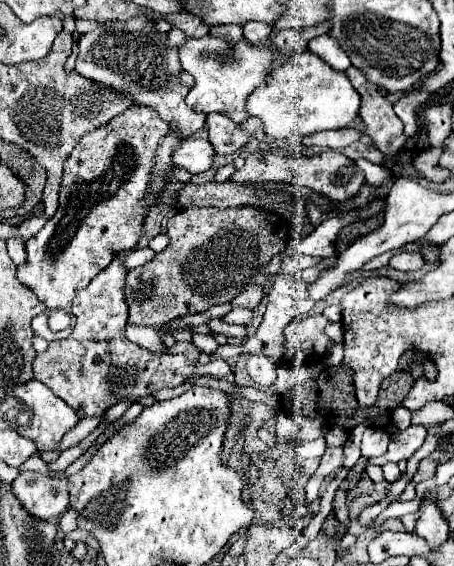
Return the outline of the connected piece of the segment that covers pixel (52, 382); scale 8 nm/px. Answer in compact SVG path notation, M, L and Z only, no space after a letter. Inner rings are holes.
M133 246L131 250L121 250L119 254L115 254L115 258L111 260L111 264L93 278L93 282L89 282L87 288L79 290L79 294L75 294L75 302L73 302L73 316L75 318L75 328L73 334L65 340L55 340L49 344L47 352L37 354L35 362L33 362L33 372L35 378L41 380L45 386L49 386L55 394L59 394L71 408L77 408L79 414L83 416L93 416L93 414L103 414L107 408L111 408L113 404L117 404L123 398L129 400L139 400L143 396L151 396L153 392L161 390L161 388L175 388L179 384L183 384L189 376L203 376L209 374L213 378L225 378L229 374L233 374L231 366L221 360L221 358L213 358L209 364L187 364L183 354L151 354L149 350L143 350L143 346L133 344L125 338L123 330L127 326L127 302L125 302L125 278L127 278L127 268L125 268L125 254L137 250L137 246Z

